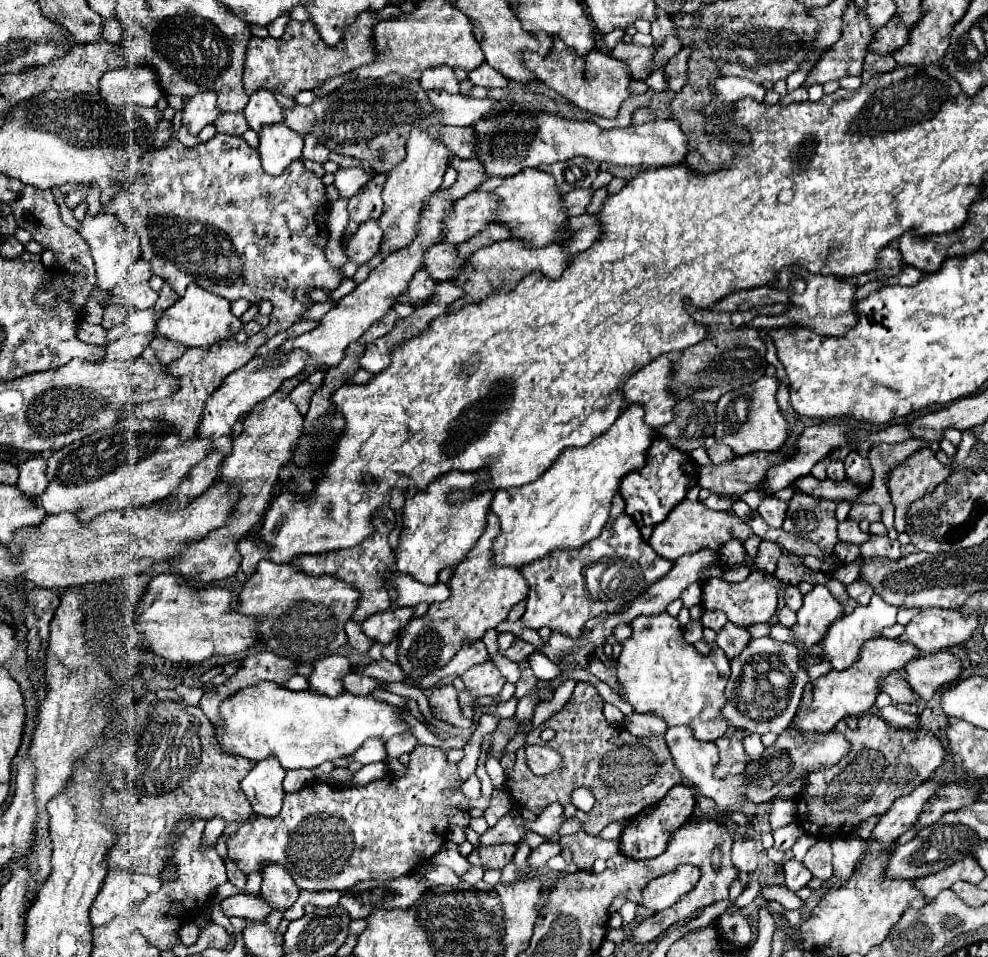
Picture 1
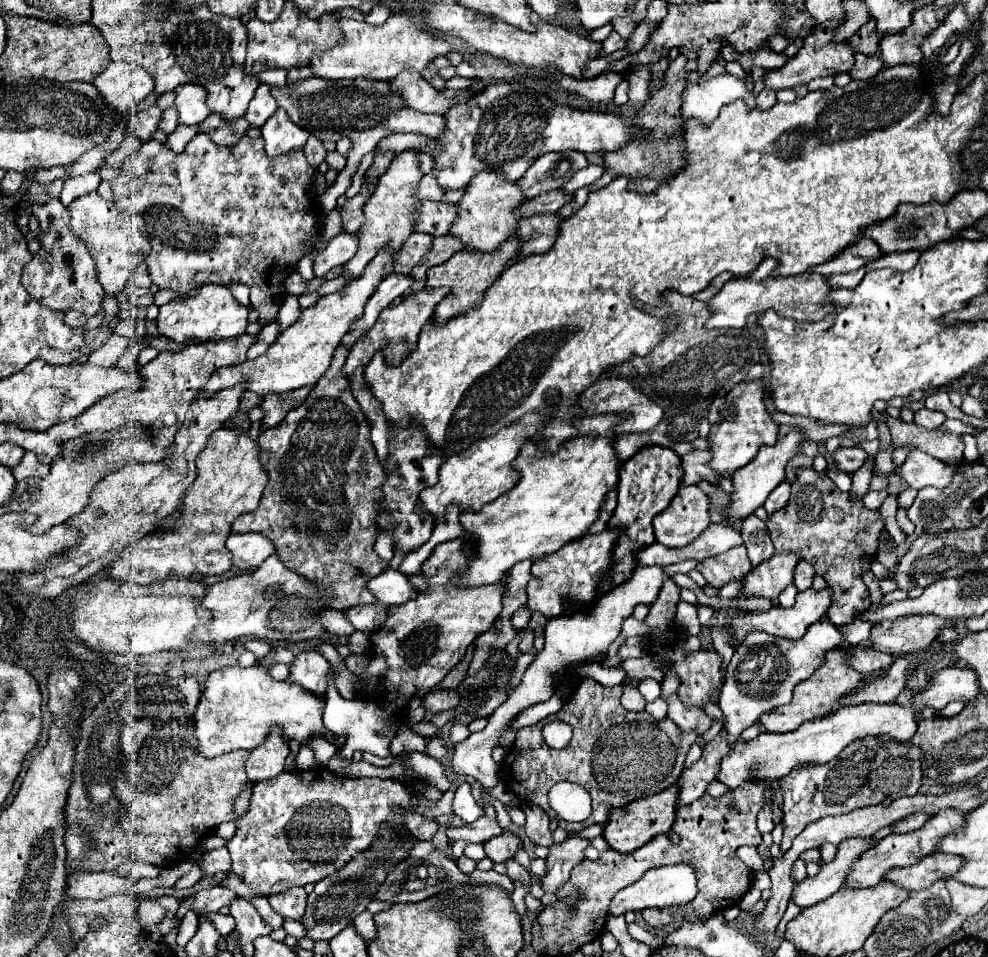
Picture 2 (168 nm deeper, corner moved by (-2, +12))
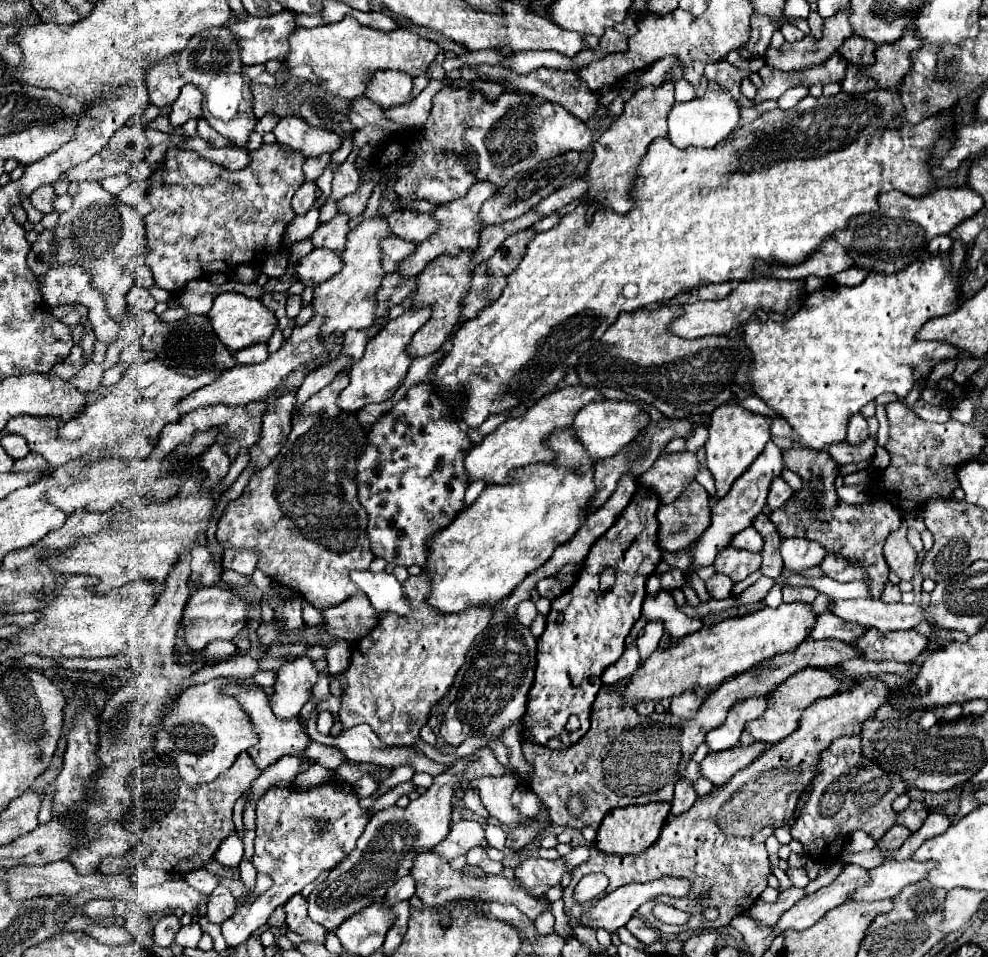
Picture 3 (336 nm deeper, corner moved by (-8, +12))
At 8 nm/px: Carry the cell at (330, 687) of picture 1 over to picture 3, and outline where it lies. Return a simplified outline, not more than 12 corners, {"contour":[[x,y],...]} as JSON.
{"contour":[[297,657],[277,671],[271,707],[297,717],[317,683],[313,659]]}

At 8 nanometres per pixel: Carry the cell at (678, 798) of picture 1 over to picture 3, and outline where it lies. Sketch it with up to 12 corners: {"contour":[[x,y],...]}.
{"contour":[[671,803],[627,805],[603,817],[597,847],[639,855],[659,837]]}

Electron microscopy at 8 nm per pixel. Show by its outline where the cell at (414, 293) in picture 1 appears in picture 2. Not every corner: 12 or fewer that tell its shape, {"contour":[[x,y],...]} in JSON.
{"contour":[[389,273],[365,305],[365,313],[351,325],[371,329],[379,313],[403,297],[411,277]]}

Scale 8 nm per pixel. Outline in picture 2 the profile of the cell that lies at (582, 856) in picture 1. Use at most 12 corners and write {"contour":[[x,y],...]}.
{"contour":[[577,835],[551,845],[541,881],[547,893],[567,883],[583,861],[587,839]]}

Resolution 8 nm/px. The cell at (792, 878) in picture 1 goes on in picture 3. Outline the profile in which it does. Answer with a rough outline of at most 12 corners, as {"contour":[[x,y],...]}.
{"contour":[[803,867],[787,869],[795,887],[807,887],[807,871]]}

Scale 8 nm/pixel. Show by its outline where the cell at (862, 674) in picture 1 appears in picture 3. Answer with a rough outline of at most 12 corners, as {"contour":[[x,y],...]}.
{"contour":[[807,667],[771,693],[771,707],[745,729],[779,743],[799,727],[801,711],[835,695],[835,671]]}

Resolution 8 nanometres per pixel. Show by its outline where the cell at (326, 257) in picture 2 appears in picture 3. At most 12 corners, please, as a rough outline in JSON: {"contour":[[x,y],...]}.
{"contour":[[315,249],[297,265],[299,279],[323,283],[343,269],[331,249]]}

